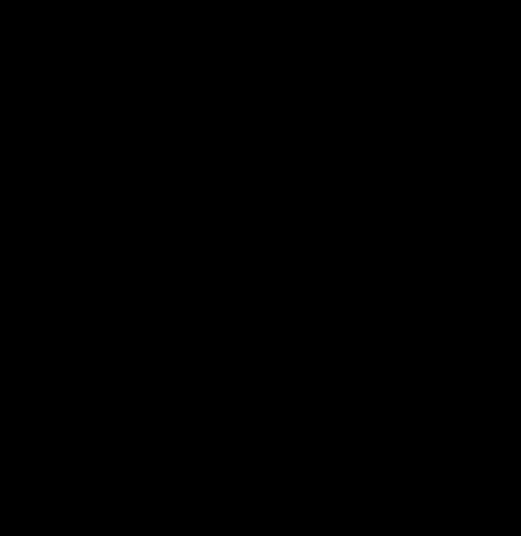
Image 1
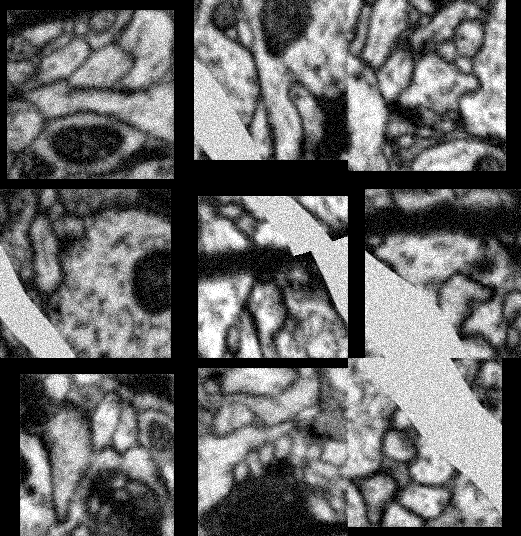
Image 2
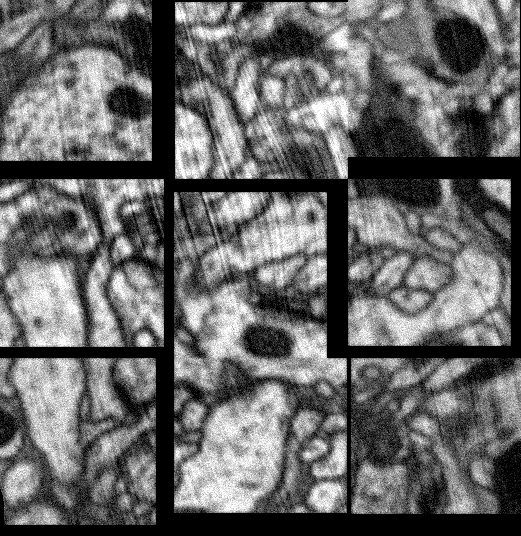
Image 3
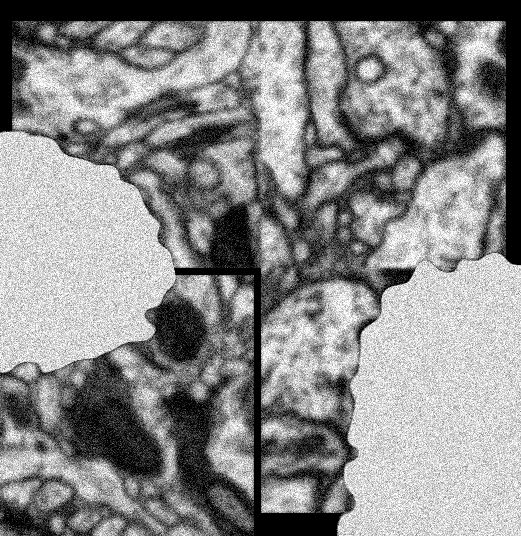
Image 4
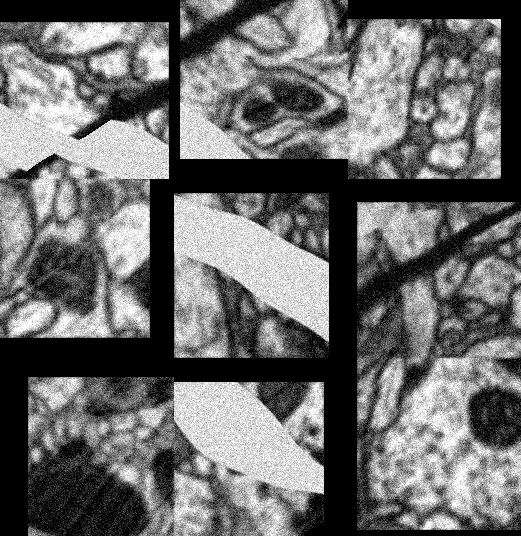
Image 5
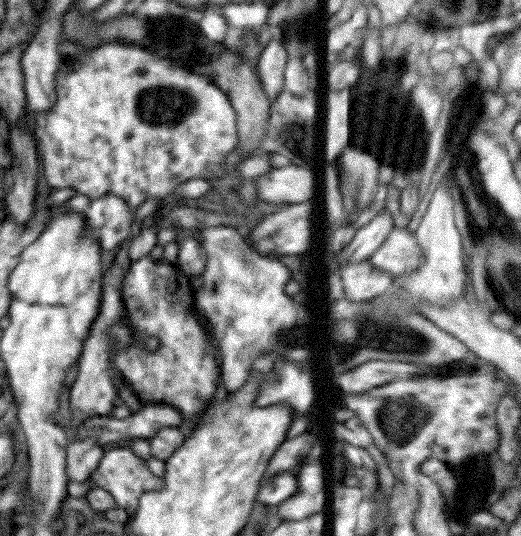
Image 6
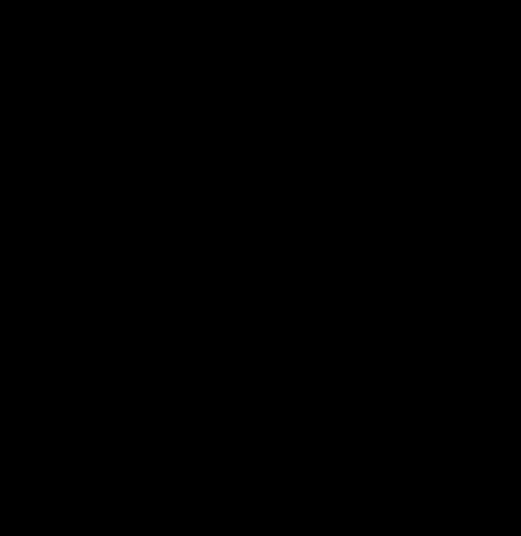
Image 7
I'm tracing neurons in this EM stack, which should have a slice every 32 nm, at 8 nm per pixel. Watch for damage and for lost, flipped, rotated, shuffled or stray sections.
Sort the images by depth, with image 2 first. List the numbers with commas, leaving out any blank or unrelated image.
2, 5, 6, 3, 4

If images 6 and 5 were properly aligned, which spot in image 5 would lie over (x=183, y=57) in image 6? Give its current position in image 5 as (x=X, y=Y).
(x=504, y=358)

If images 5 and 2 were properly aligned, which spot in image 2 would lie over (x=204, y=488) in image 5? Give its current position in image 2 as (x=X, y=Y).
(x=245, y=61)

